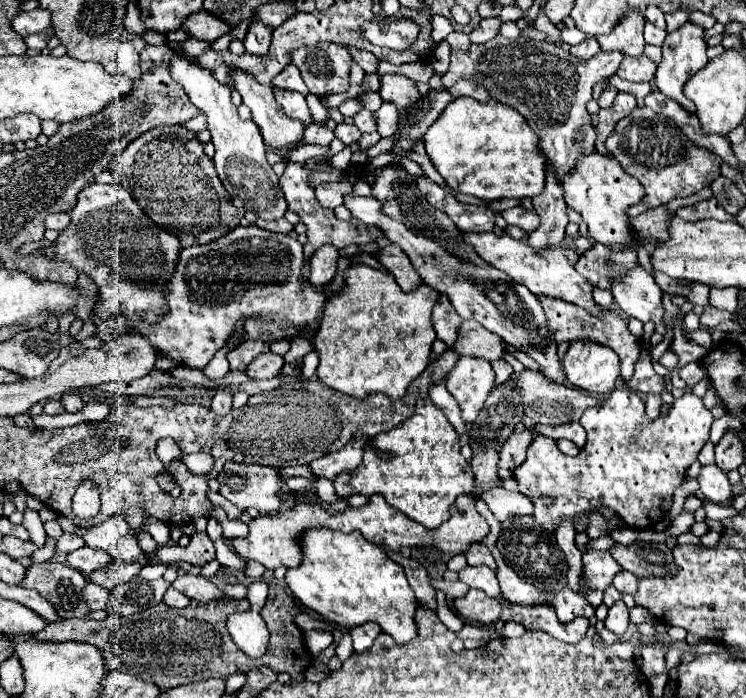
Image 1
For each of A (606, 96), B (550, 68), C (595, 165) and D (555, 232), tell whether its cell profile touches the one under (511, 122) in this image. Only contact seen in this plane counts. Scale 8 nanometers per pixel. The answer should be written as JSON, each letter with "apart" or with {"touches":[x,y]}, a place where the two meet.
{"A":"apart","B":{"touches":[528,125]},"C":"apart","D":{"touches":[544,183]}}

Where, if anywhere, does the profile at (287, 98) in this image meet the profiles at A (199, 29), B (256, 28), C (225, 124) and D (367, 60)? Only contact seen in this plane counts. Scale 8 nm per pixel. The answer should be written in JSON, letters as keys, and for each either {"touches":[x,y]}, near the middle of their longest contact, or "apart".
{"A":"apart","B":"apart","C":"apart","D":"apart"}

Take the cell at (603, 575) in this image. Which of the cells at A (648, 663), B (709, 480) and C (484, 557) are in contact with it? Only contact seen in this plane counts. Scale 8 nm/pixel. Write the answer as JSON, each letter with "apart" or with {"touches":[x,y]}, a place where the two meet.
{"A":"apart","B":"apart","C":"apart"}

